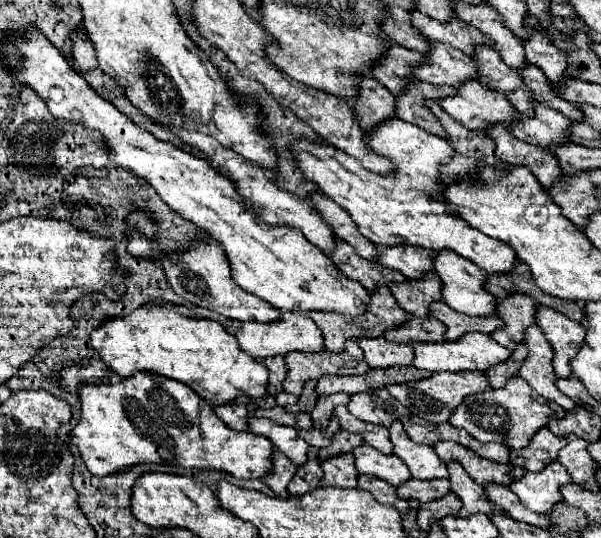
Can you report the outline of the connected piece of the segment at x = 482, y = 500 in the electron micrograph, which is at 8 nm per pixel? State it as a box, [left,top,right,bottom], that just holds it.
[448,462,506,518]

